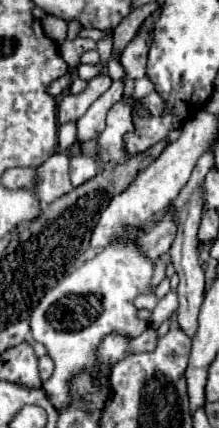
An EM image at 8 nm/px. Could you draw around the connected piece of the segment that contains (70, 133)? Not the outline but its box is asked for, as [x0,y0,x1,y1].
[59,123,77,151]

